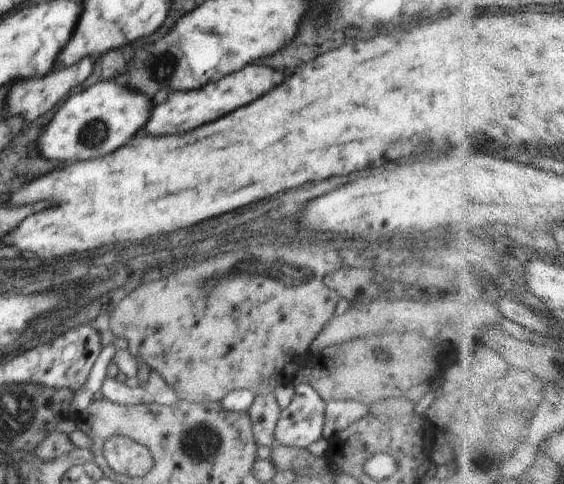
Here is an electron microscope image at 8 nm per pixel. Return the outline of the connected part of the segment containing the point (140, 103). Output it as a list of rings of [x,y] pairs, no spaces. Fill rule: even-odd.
[[[105,80],[96,82],[82,92],[69,96],[47,126],[40,133],[41,154],[49,160],[77,162],[105,156],[123,144],[127,144],[133,134],[145,128],[151,114],[151,99],[125,85],[125,82]]]

